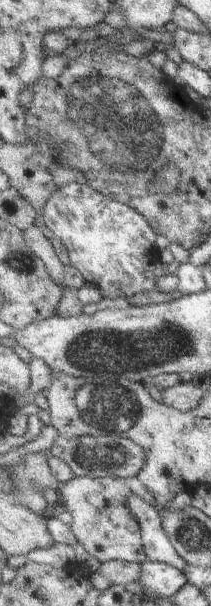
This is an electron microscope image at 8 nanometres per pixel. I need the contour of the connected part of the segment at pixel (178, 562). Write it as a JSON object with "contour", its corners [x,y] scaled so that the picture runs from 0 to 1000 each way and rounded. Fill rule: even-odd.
{"contour":[[[635,815],[616,817],[607,833],[659,860],[701,921],[749,929],[796,931],[848,944],[877,946],[896,934],[810,898],[768,863],[773,856],[744,847],[749,840],[725,838],[716,832]]]}

